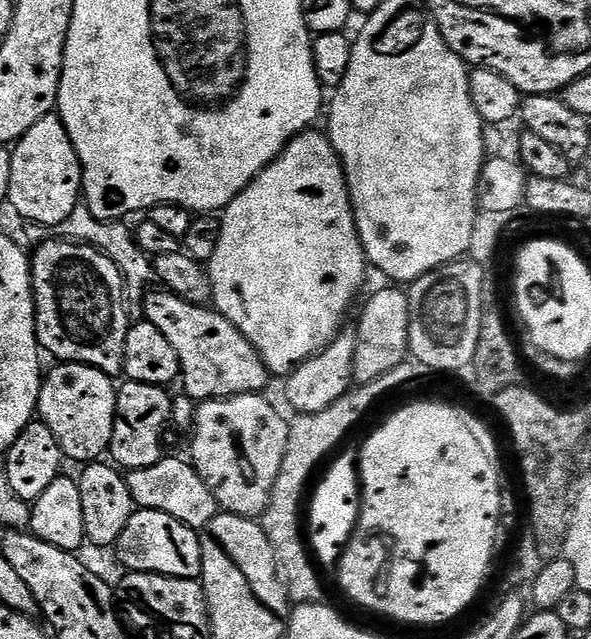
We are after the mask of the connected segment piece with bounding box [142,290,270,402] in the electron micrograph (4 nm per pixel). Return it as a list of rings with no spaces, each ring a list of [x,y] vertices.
[[[145,291],[143,319],[158,326],[174,346],[180,363],[183,395],[197,402],[225,400],[227,396],[250,396],[263,393],[270,381],[268,368],[262,362],[256,347],[234,327],[222,313],[208,306],[192,304],[173,292]]]

